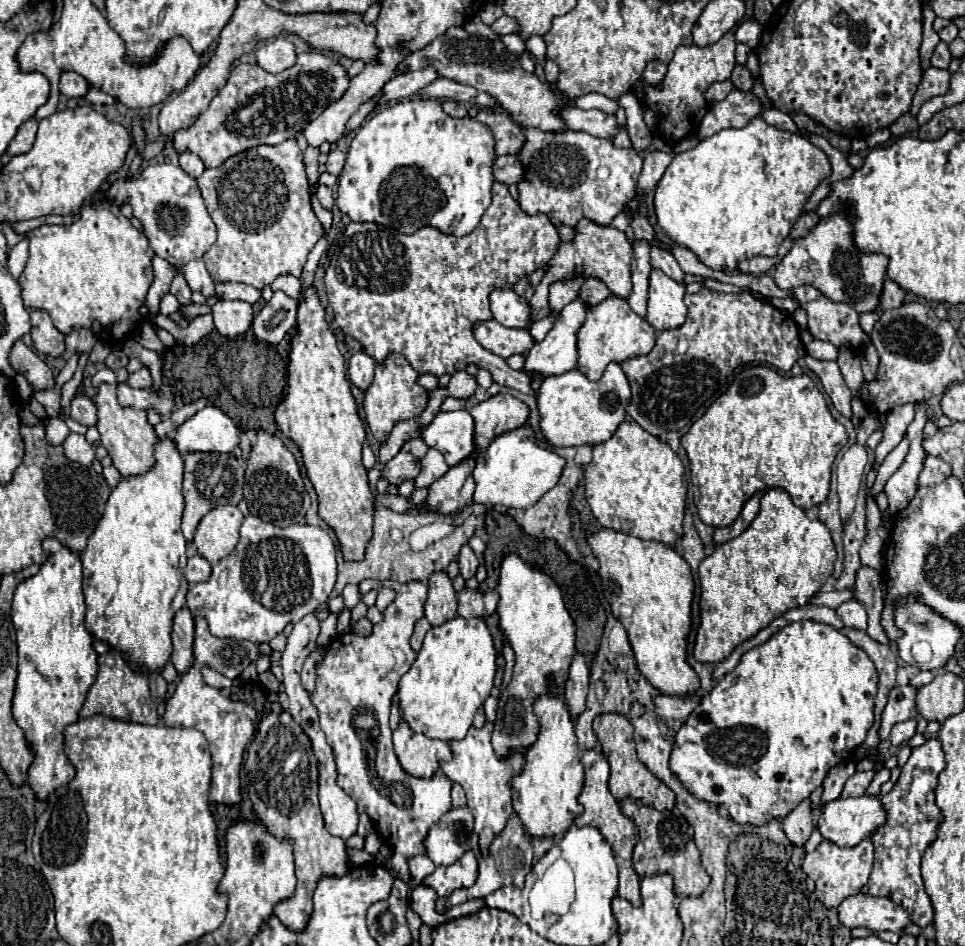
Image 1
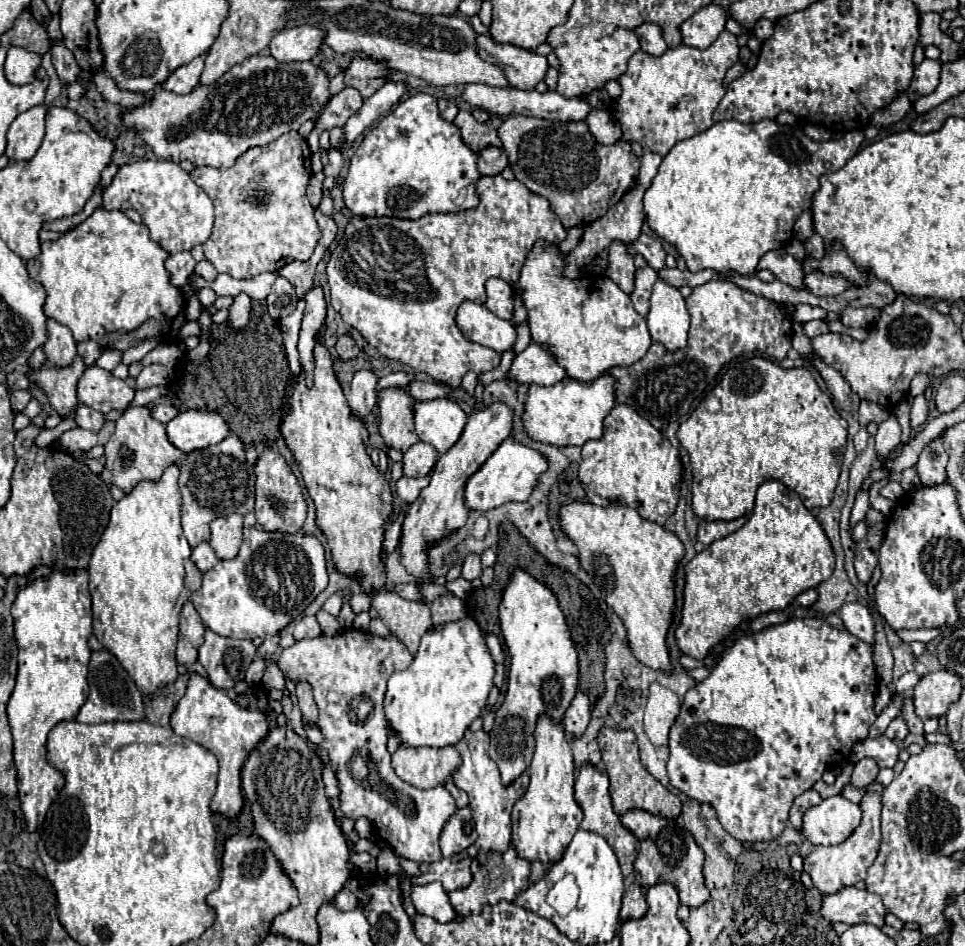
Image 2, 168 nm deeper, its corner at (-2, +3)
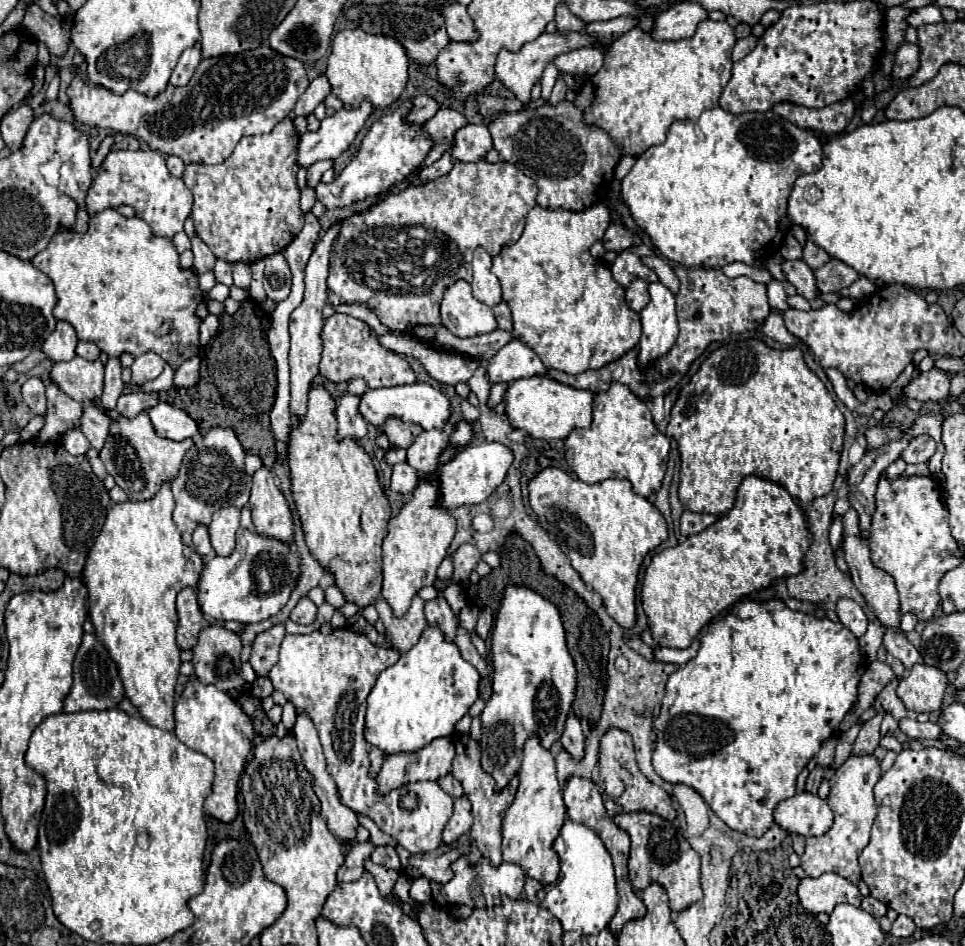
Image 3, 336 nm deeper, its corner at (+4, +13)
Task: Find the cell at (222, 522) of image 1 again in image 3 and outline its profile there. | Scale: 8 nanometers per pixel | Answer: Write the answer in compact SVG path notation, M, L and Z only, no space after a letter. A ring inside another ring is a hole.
M221 508L213 514L209 524L211 544L217 556L229 556L235 550L235 532L239 528L239 510L237 508Z

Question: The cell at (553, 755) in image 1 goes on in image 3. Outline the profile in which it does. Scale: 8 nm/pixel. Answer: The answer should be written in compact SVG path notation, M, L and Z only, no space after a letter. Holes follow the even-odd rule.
M537 736L529 738L523 748L519 782L515 800L503 818L503 860L519 864L525 876L541 884L553 884L559 878L559 858L553 850L553 842L565 822L565 802L555 776L555 760L551 752L541 746Z

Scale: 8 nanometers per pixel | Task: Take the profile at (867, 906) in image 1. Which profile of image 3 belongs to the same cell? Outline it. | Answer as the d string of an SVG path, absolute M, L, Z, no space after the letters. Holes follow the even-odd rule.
M827 872L819 878L807 876L799 880L797 896L801 906L811 914L819 914L819 912L829 914L835 908L835 904L841 904L841 902L859 906L863 898L855 884L851 884L849 880L845 880L835 872Z

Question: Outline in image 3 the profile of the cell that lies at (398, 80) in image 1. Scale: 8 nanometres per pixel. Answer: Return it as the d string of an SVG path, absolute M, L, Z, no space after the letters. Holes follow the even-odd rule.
M363 102L355 110L339 110L323 120L323 128L317 132L305 132L299 136L297 166L309 168L319 160L335 160L355 140L371 114L371 104Z

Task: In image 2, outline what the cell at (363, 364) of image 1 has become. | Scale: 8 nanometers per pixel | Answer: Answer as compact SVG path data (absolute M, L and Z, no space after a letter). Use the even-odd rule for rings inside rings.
M361 368L353 374L351 380L351 390L347 394L347 400L351 404L351 410L355 416L367 416L377 402L377 394L375 394L375 386L377 386L377 376L373 370L369 368Z

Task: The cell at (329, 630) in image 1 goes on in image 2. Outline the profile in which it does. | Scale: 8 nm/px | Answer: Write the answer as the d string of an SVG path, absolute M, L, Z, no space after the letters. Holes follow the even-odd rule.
M399 584L399 586L393 586L391 592L397 592L405 600L421 600L417 584Z

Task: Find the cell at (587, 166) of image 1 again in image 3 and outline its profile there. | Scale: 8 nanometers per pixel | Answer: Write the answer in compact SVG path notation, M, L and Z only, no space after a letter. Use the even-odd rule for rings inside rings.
M563 100L557 106L543 104L533 110L499 114L489 124L493 148L499 152L499 158L515 164L523 174L535 180L539 188L537 204L543 208L579 212L607 198L621 152L609 134L587 126L581 116L583 112L577 110L573 102Z

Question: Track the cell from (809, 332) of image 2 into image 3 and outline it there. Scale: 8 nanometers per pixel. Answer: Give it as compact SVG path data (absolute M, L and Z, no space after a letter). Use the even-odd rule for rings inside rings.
M771 280L767 284L767 298L769 298L769 306L775 308L775 310L785 311L787 306L787 294L785 294L785 288L779 280Z

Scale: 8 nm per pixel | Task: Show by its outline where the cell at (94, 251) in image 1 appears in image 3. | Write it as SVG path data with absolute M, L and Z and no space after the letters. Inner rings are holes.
M113 208L103 210L103 212L95 214L95 216L91 216L91 220L89 220L89 230L87 230L85 234L79 234L79 232L73 232L73 230L71 230L71 232L55 234L53 240L49 242L47 250L39 252L31 262L33 262L35 268L39 268L41 272L45 272L45 274L53 280L53 284L55 284L57 306L53 308L53 316L55 316L57 320L69 322L69 324L77 330L79 340L97 344L109 358L119 358L123 352L129 352L129 354L133 354L133 356L141 356L141 354L153 350L153 352L157 352L157 354L173 368L173 372L175 372L185 360L189 360L189 358L193 358L193 356L197 354L197 350L199 350L199 326L201 326L201 320L197 318L195 310L197 310L199 302L203 300L203 292L201 292L199 282L197 282L199 276L197 276L197 272L195 272L193 268L181 268L181 264L179 264L179 254L177 254L173 242L171 242L169 238L159 238L159 236L155 236L155 234L151 232L151 228L147 226L145 220L141 220L141 218L125 218L125 216L121 216L121 214L119 214L117 210L113 210ZM173 330L177 330L177 340L169 340L169 334L171 334Z

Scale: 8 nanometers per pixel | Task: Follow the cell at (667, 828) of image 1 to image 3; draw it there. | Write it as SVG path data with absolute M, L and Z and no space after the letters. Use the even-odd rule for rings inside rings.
M631 812L615 816L613 822L631 836L629 878L635 892L645 890L651 882L661 884L669 896L669 908L673 912L681 912L703 898L699 880L699 856L669 820L649 812Z

